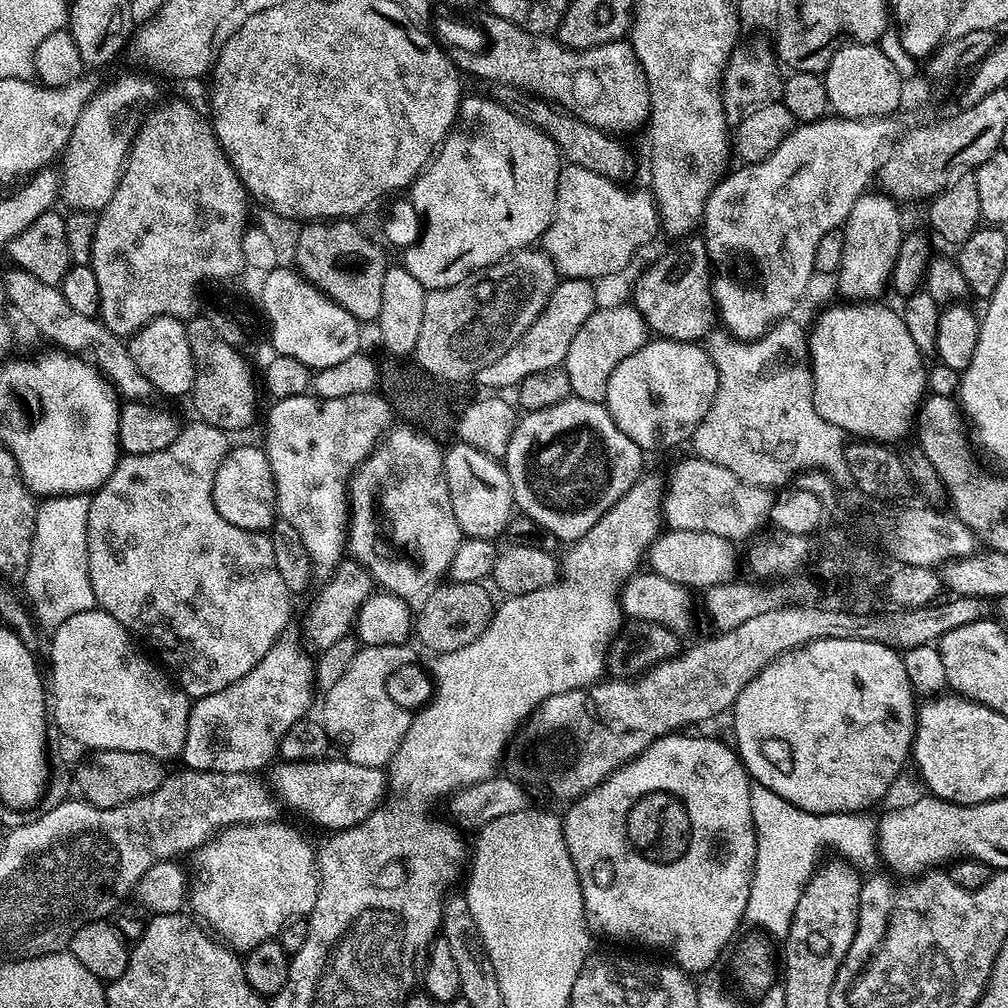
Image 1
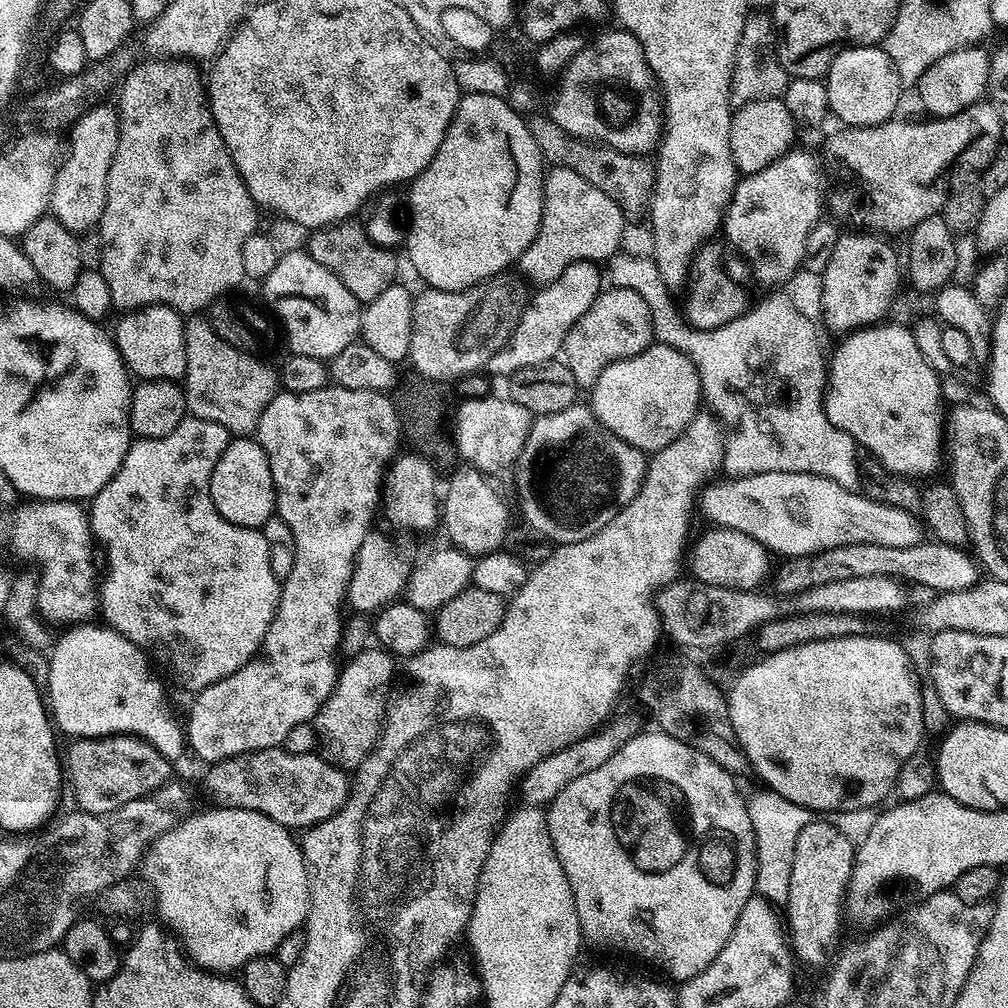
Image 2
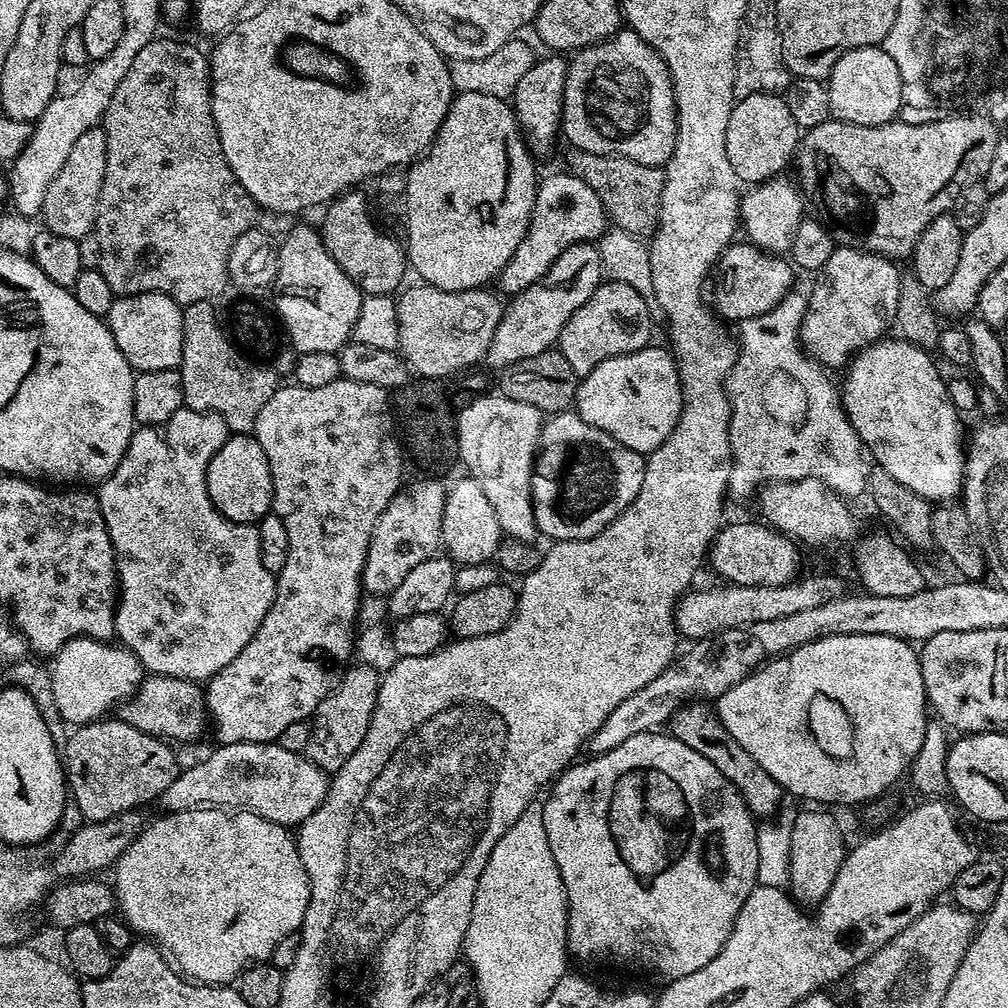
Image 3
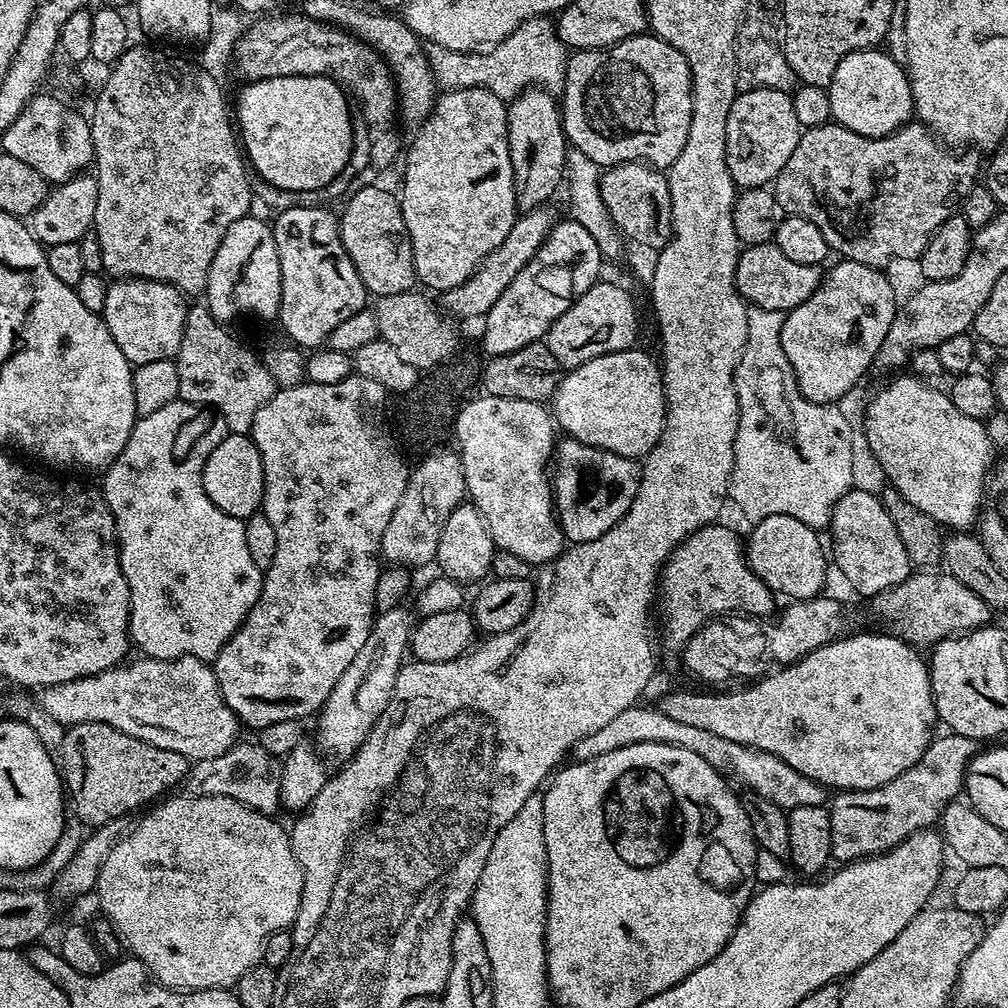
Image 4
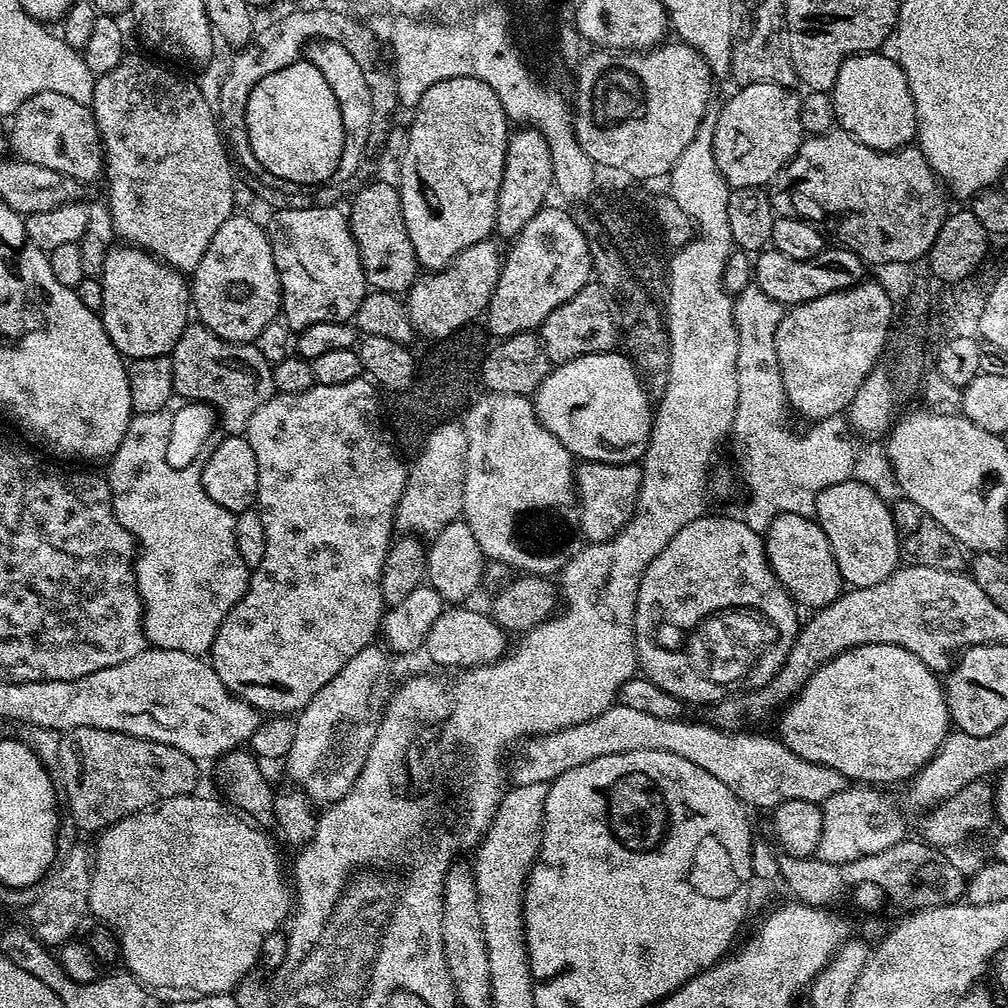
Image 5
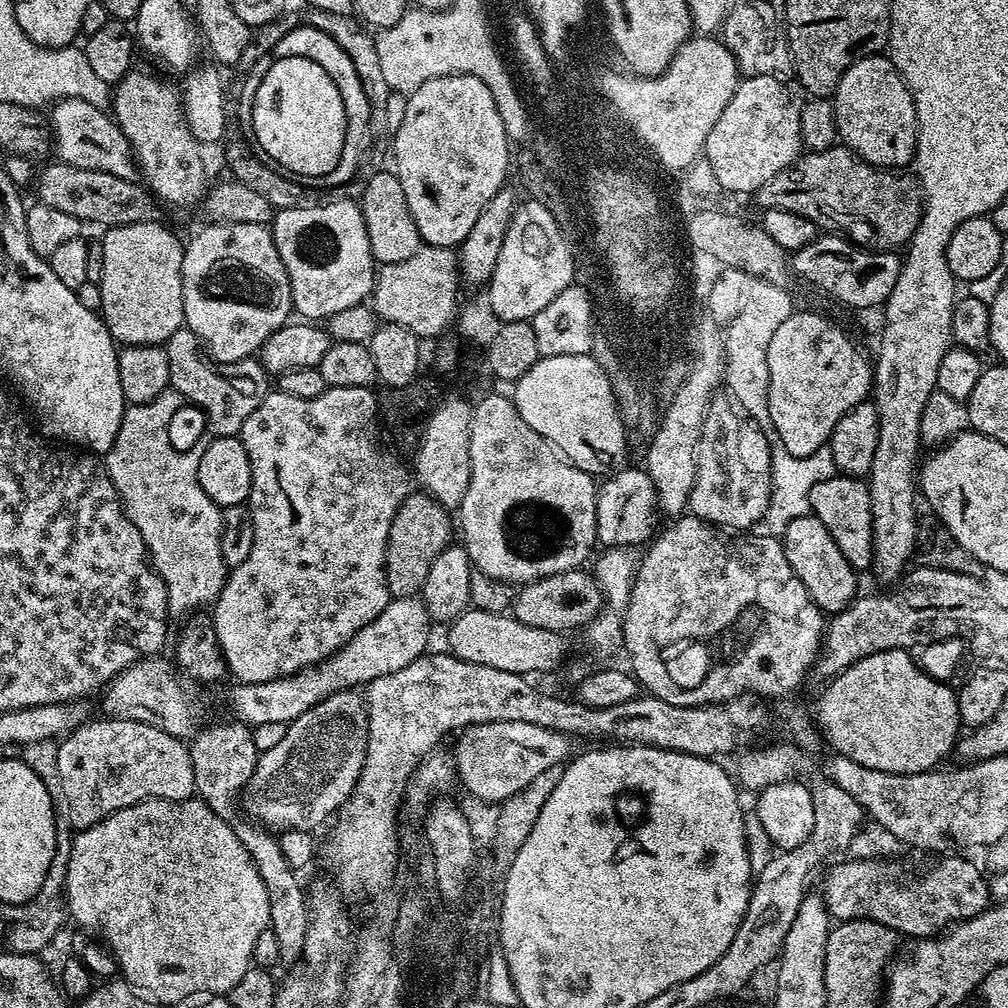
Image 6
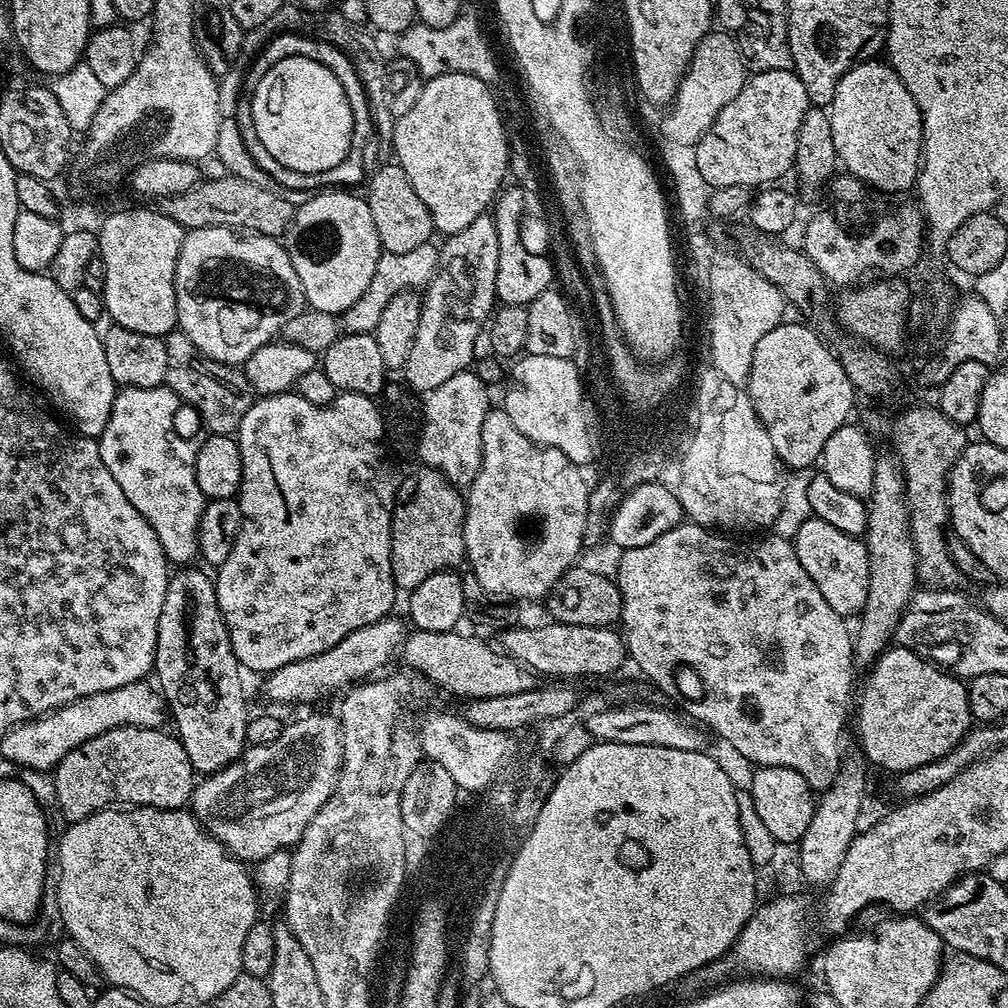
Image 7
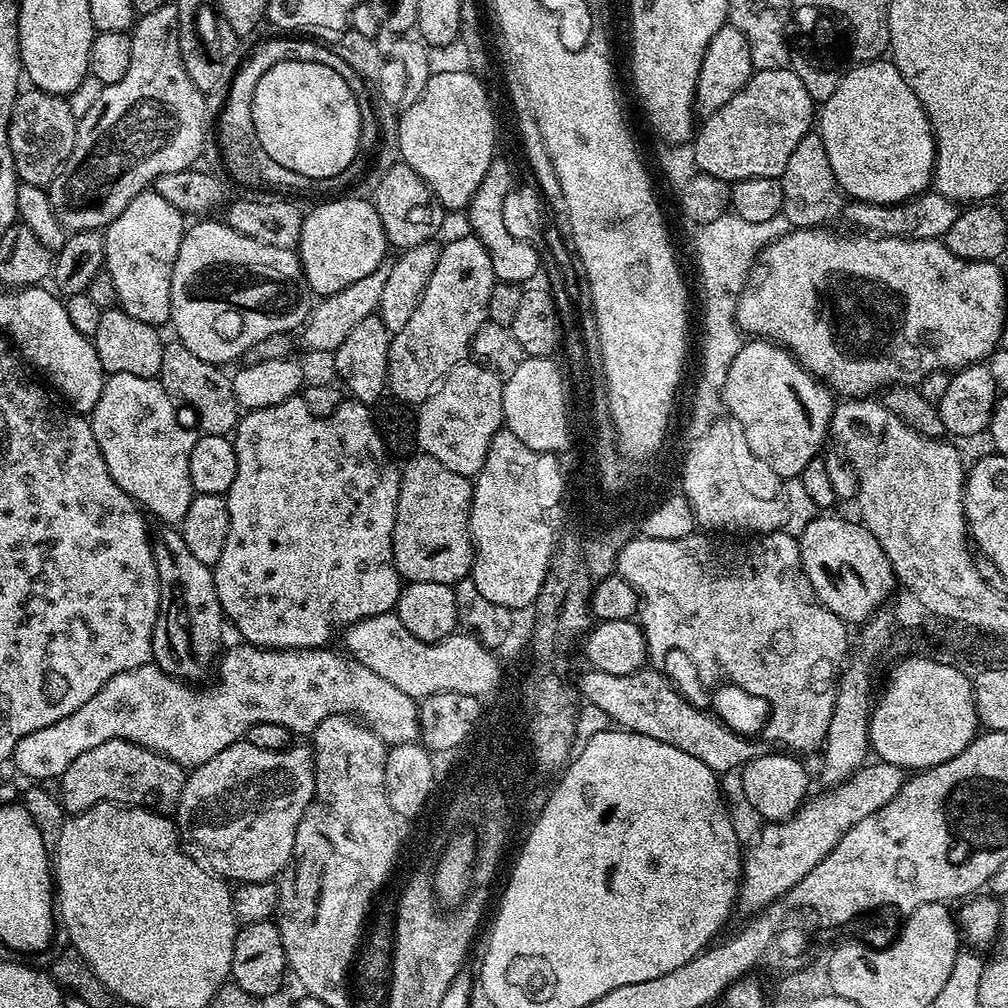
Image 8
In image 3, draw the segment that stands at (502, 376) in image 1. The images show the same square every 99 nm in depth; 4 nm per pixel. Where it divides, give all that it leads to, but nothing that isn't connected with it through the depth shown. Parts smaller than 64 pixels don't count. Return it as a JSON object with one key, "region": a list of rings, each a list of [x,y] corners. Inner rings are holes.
{"region":[[[595,243],[571,244],[569,248],[562,250],[554,266],[550,266],[548,273],[537,284],[515,293],[507,301],[502,322],[498,322],[498,330],[494,330],[494,338],[488,347],[486,364],[493,370],[509,368],[514,362],[522,362],[522,358],[534,358],[534,354],[549,351],[559,341],[562,326],[566,326],[570,314],[574,314],[574,310],[578,310],[578,306],[582,306],[582,302],[586,302],[586,298],[590,298],[590,294],[594,294],[601,283],[600,249]]]}

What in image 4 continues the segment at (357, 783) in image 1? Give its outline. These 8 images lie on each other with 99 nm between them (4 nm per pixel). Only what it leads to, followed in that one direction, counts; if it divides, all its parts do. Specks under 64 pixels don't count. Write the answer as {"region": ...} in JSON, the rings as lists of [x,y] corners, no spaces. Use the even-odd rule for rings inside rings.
{"region":[[[238,742],[218,758],[197,760],[186,777],[189,796],[225,796],[248,805],[255,812],[276,814],[281,811],[280,775],[277,757],[271,756],[258,742]]]}

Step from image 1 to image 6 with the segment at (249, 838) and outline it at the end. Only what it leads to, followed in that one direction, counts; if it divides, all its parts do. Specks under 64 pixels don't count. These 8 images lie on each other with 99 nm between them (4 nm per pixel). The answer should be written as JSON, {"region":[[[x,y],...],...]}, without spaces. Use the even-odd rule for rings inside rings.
{"region":[[[193,798],[191,800],[143,800],[134,806],[126,806],[114,814],[110,814],[102,822],[98,822],[94,826],[79,829],[73,838],[73,848],[70,850],[69,868],[66,870],[62,896],[64,900],[68,899],[68,906],[66,905],[67,915],[71,918],[73,916],[84,927],[81,929],[87,930],[93,937],[103,941],[108,951],[116,957],[119,975],[127,983],[131,984],[133,988],[139,990],[141,993],[147,994],[160,1006],[164,1006],[164,1004],[176,1004],[179,1000],[188,1000],[191,996],[198,995],[199,992],[208,992],[204,994],[228,993],[237,984],[238,978],[242,978],[242,974],[246,974],[246,970],[253,967],[252,955],[254,954],[254,942],[258,942],[258,934],[262,934],[262,930],[270,927],[270,898],[266,898],[266,886],[262,886],[262,878],[258,875],[258,866],[254,866],[254,862],[250,858],[246,846],[242,846],[242,842],[238,842],[238,834],[234,834],[232,824],[221,818],[211,806],[205,804],[199,798]]]}

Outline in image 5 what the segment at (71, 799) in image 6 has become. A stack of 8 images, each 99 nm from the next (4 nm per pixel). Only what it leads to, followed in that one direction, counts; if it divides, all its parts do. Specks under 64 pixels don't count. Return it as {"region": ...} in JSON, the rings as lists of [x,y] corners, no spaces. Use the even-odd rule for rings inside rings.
{"region":[[[74,728],[60,741],[58,772],[64,775],[62,792],[68,795],[68,816],[84,834],[99,834],[114,822],[166,798],[193,795],[200,776],[196,768],[197,761],[182,750],[125,732]]]}

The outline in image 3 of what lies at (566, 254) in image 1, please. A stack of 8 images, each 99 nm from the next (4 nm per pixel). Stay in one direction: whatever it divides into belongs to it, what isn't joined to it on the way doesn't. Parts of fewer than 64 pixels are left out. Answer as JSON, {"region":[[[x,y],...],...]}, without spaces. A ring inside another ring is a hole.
{"region":[[[571,171],[556,172],[539,181],[536,185],[536,201],[530,218],[528,232],[518,242],[518,250],[506,262],[498,277],[501,293],[515,294],[537,284],[554,266],[558,254],[571,244],[586,244],[599,241],[609,227],[608,213],[590,186]]]}

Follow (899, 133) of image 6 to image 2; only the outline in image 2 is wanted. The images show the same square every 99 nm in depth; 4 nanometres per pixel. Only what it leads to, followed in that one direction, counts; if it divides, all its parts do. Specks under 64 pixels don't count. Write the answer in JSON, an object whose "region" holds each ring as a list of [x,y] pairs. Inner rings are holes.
{"region":[[[841,47],[840,53],[832,59],[826,77],[828,85],[828,110],[837,116],[844,126],[853,128],[874,128],[893,119],[902,85],[898,70],[883,47],[854,48]]]}

